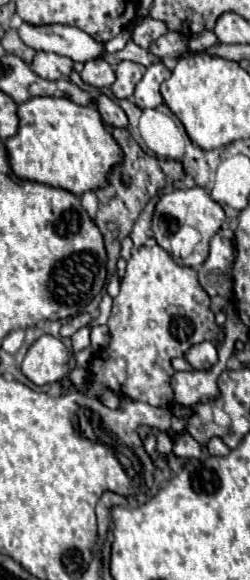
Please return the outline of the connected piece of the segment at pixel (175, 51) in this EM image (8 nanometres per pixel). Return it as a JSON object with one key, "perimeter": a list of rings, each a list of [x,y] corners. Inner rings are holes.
{"perimeter":[[[166,32],[158,40],[150,44],[150,52],[158,58],[178,58],[188,46],[188,40],[184,36],[176,36],[176,32]]]}

